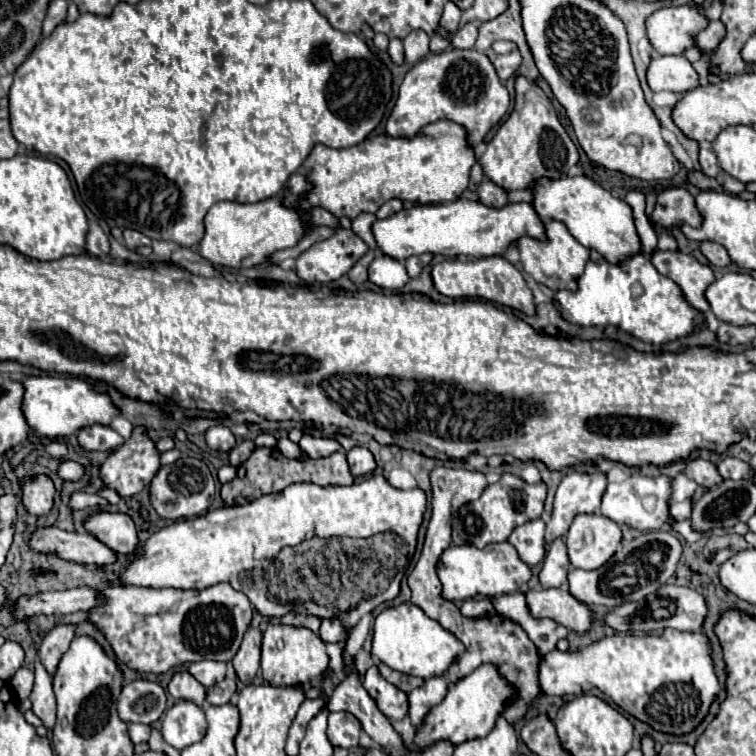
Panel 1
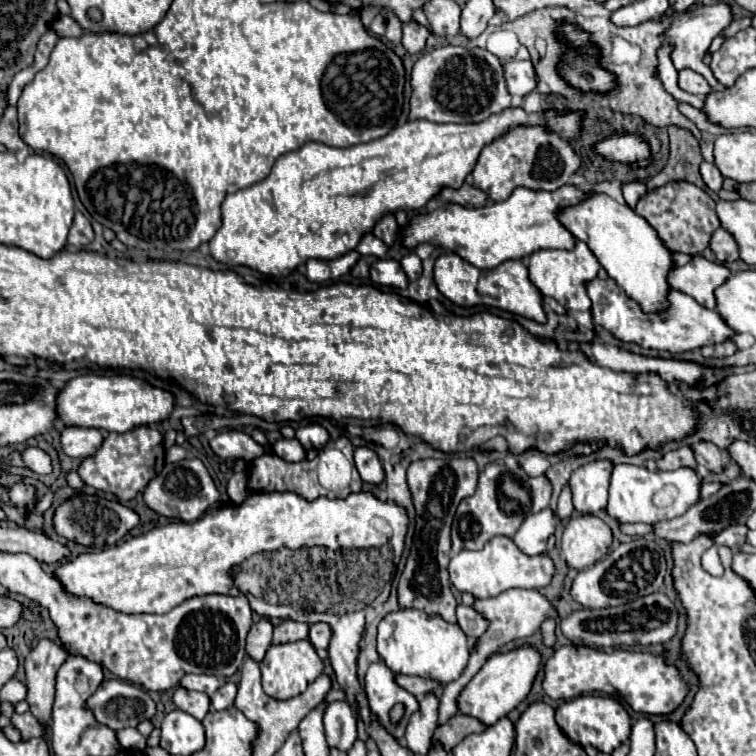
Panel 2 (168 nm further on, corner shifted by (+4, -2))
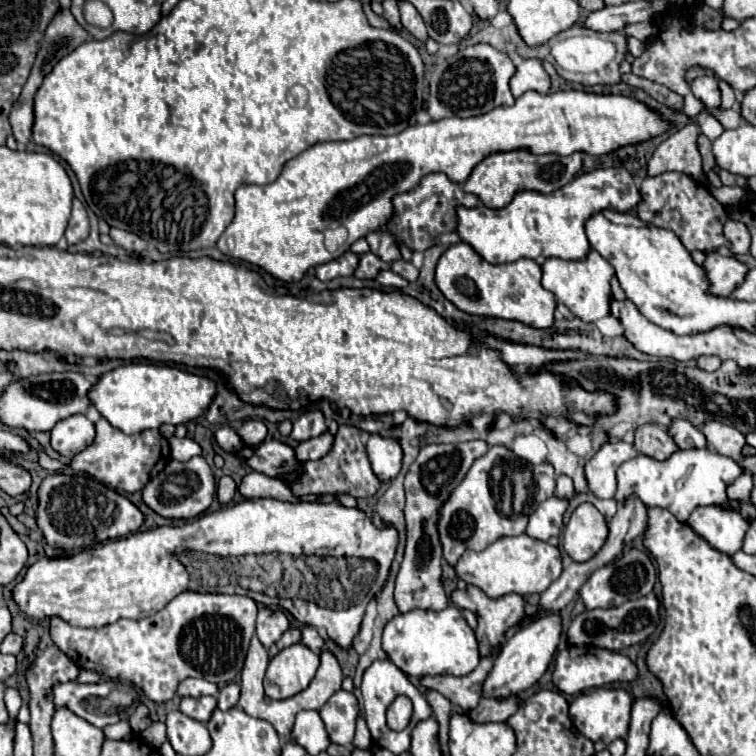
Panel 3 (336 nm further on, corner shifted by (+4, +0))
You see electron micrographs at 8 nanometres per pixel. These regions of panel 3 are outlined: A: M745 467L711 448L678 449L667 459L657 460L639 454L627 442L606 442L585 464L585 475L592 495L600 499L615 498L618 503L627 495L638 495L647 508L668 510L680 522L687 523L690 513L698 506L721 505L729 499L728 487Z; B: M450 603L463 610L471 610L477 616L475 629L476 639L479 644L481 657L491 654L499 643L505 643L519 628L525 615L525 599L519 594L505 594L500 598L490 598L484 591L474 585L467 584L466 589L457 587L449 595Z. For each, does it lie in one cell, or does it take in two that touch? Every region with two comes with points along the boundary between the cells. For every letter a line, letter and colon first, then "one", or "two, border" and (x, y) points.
A: two, border (637, 454), (624, 461), (617, 468), (615, 497)
B: one

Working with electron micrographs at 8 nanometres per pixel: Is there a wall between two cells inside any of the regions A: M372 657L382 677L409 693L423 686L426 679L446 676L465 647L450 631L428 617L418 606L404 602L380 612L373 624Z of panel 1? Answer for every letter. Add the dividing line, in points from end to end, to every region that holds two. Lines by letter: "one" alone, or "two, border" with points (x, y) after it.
A: two, border (376, 662), (382, 662), (397, 671), (419, 676), (424, 681)

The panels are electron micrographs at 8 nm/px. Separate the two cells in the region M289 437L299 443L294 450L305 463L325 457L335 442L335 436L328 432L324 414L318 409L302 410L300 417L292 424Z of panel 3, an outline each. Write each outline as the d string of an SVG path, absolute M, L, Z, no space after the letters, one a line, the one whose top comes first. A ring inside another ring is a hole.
M302 410L300 417L292 424L289 437L300 443L310 440L310 438L316 438L326 431L328 431L327 421L320 410Z
M326 431L322 435L316 436L316 438L310 438L310 440L300 442L294 450L301 462L306 463L325 457L333 449L334 442L335 436Z

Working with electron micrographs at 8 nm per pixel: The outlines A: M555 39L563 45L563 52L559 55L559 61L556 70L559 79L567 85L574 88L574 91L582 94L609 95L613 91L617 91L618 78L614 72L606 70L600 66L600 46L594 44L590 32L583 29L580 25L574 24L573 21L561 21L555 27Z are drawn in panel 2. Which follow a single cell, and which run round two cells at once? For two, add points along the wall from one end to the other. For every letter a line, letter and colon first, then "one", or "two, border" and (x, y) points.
A: one

